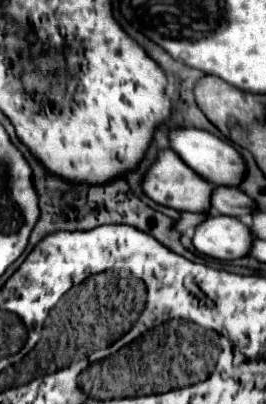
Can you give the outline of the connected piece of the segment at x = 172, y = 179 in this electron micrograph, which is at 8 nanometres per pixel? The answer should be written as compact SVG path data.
M158 150L156 162L148 168L144 180L142 180L142 190L148 198L152 198L154 202L174 208L178 212L182 210L190 210L190 212L208 212L208 192L212 192L212 184L206 182L202 176L198 176L196 172L192 172L192 168L188 168L180 156L176 156L176 152L172 150Z

